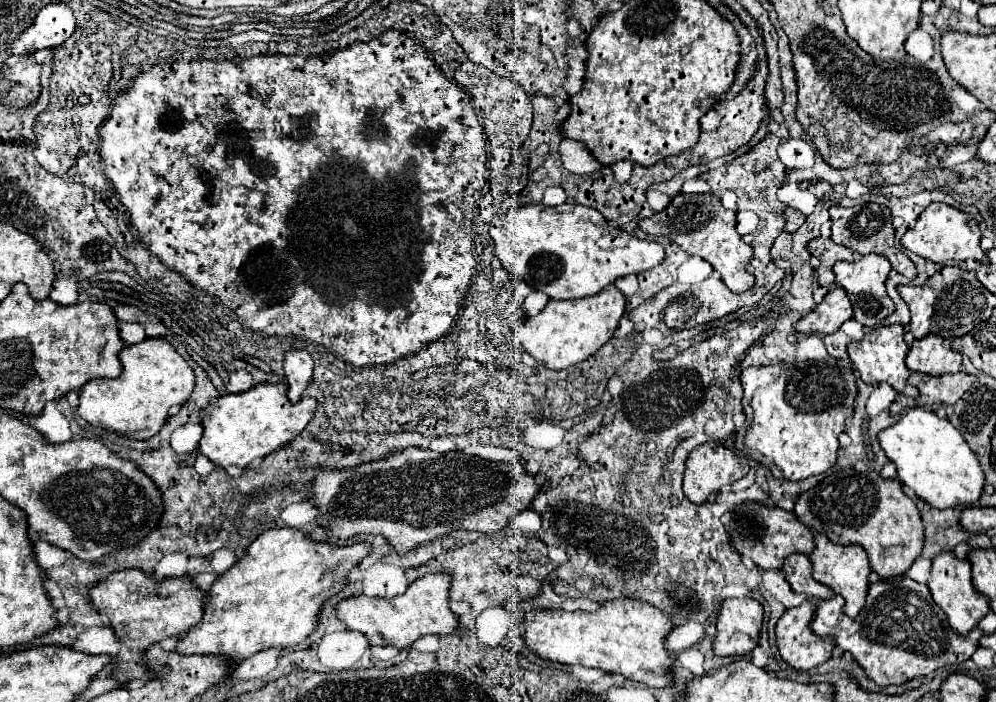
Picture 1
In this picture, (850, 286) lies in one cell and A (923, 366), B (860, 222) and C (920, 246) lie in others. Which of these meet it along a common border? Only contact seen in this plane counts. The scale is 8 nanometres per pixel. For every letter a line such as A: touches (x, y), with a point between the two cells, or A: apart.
A: apart
B: touches (878, 254)
C: apart

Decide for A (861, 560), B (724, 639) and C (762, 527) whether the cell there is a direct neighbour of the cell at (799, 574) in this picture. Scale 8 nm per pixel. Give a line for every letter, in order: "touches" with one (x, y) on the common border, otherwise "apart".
A: touches (816, 579)
B: apart
C: touches (793, 553)

